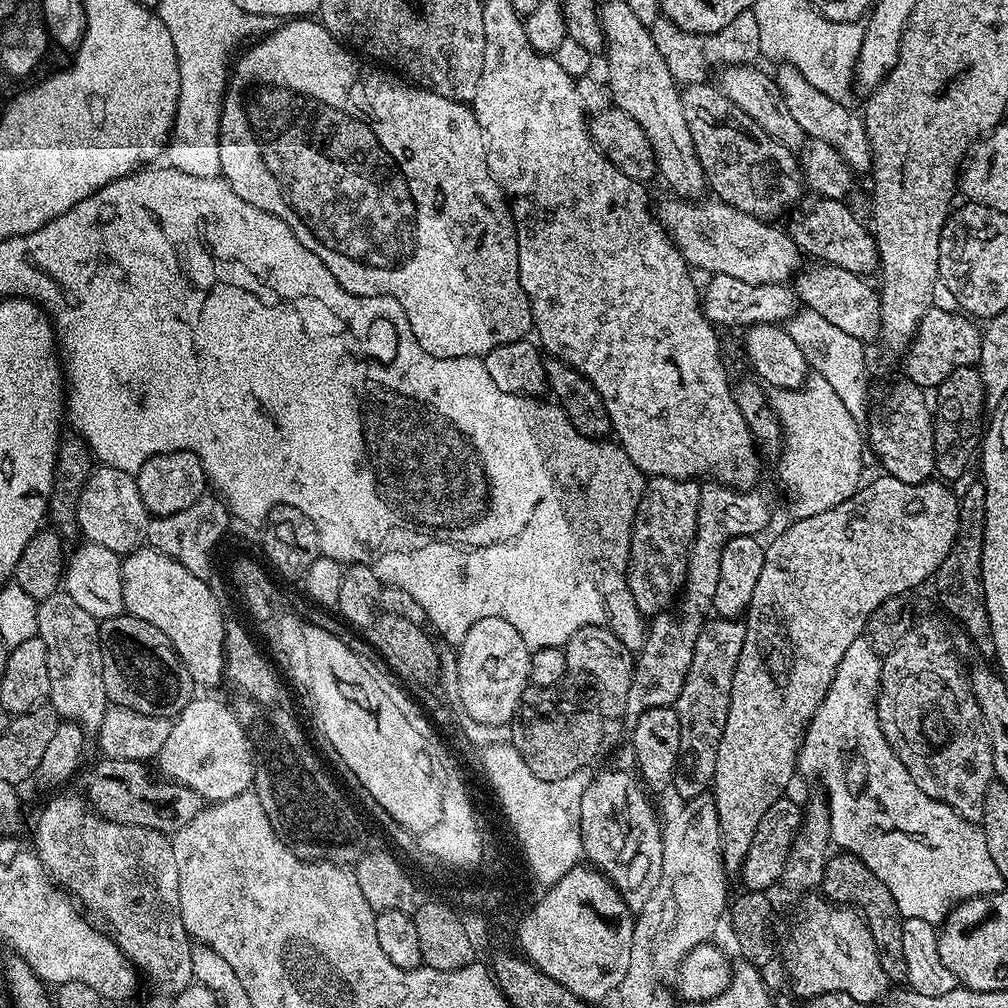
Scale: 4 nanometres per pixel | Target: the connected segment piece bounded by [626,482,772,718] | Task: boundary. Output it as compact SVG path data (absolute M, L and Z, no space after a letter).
M715 482L700 484L698 522L692 543L688 545L688 569L684 575L684 586L674 607L651 619L644 633L644 645L635 653L630 694L626 698L626 713L629 717L641 716L654 706L671 708L678 694L682 694L682 682L686 682L698 634L705 626L706 617L712 612L714 590L718 587L718 566L722 562L722 550L726 542L739 536L759 537L760 531L772 520L771 502L756 491L729 488L726 484Z

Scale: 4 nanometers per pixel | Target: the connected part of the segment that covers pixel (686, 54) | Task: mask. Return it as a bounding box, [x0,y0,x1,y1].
[650,10,761,82]

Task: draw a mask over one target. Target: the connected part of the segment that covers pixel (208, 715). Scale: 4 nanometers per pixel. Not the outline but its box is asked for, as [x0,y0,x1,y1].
[154,698,254,802]

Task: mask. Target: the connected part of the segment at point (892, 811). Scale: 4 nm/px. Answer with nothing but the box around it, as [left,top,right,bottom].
[798,638,1006,926]

